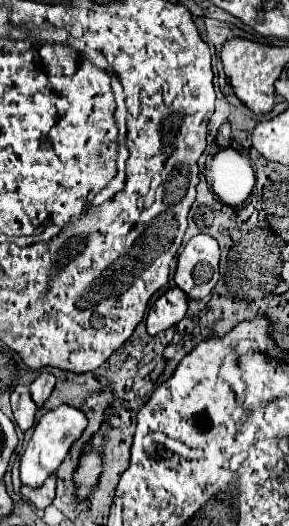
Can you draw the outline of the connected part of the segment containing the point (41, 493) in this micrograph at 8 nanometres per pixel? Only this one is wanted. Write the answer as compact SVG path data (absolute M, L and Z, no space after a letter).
M52 474L40 488L30 488L30 486L22 486L20 488L20 494L32 502L36 508L46 508L52 504L54 500L54 490L56 490L56 476Z

